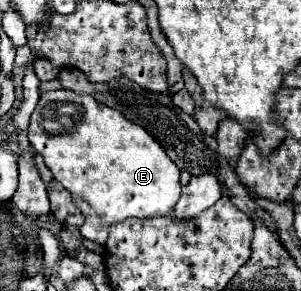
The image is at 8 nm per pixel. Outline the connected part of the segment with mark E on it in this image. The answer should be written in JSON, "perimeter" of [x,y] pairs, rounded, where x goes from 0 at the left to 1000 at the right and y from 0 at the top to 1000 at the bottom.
{"perimeter":[[[226,306],[159,313],[133,326],[133,347],[100,402],[93,478],[106,505],[146,540],[146,560],[166,574],[179,615],[239,670],[239,691],[279,739],[266,801],[286,821],[312,821],[332,842],[359,821],[359,780],[399,766],[425,746],[498,753],[558,739],[605,670],[598,581],[551,533],[545,505],[478,450],[478,436],[425,416],[399,381],[352,368],[306,340],[306,326],[266,326]]]}

